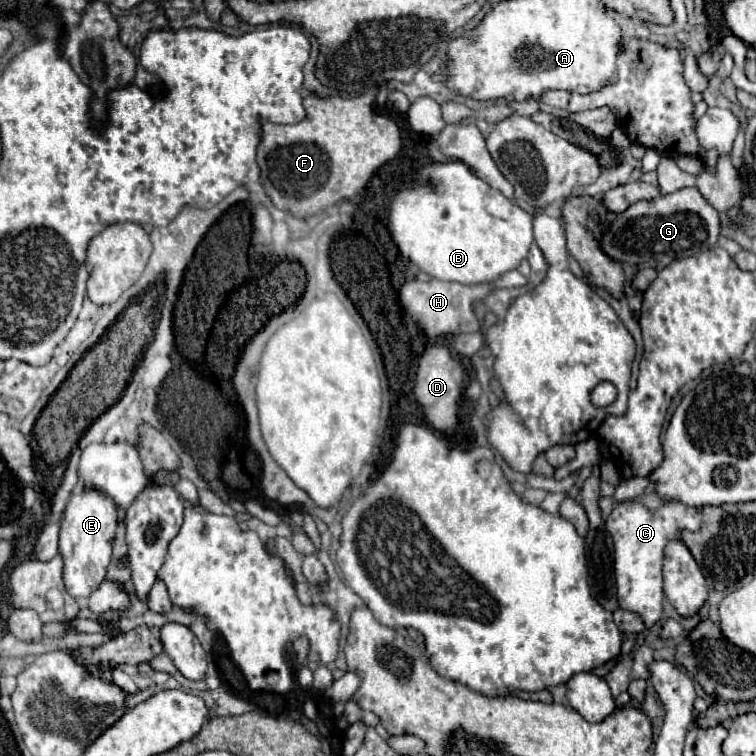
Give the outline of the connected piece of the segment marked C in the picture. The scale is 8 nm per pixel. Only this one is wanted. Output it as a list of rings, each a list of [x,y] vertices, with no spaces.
[[[623,501],[607,517],[605,529],[611,533],[615,545],[615,587],[619,607],[637,613],[647,629],[651,629],[663,617],[665,595],[661,567],[665,545],[673,539],[679,539],[679,533],[683,529],[697,531],[701,529],[701,525],[703,525],[701,511],[681,501],[667,501],[655,513],[651,513],[643,503]]]

